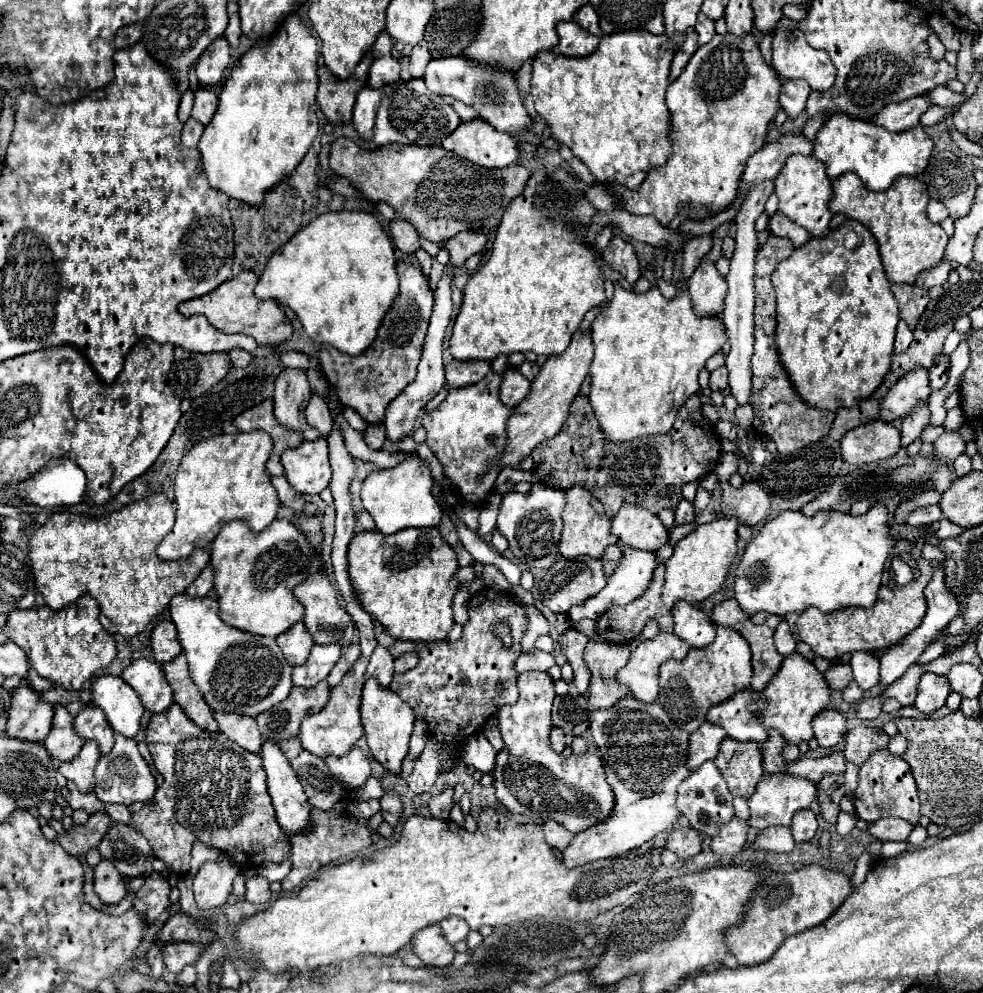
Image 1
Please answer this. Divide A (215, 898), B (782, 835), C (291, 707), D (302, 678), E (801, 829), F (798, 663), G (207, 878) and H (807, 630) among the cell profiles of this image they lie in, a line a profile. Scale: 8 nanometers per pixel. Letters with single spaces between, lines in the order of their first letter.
A G
B
C
D
E
F
H

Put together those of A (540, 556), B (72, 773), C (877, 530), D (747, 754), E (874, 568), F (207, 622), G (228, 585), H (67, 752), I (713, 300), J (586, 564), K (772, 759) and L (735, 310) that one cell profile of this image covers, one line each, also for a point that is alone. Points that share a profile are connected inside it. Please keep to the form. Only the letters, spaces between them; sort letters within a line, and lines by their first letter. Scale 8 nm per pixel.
A
B
C E
D
F
G
H
I
J
K
L

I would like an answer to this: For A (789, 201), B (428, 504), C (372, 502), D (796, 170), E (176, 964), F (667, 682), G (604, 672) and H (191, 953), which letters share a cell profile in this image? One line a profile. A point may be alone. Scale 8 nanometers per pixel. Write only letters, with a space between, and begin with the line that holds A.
A D
B C
E H
F
G

